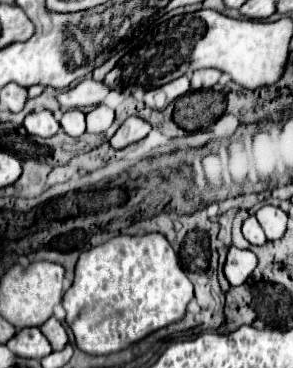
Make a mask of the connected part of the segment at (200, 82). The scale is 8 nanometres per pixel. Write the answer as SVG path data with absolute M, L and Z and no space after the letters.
M206 68L206 70L198 70L194 72L191 78L191 91L197 91L202 89L210 89L212 86L218 84L220 80L220 72L214 70L214 68Z

